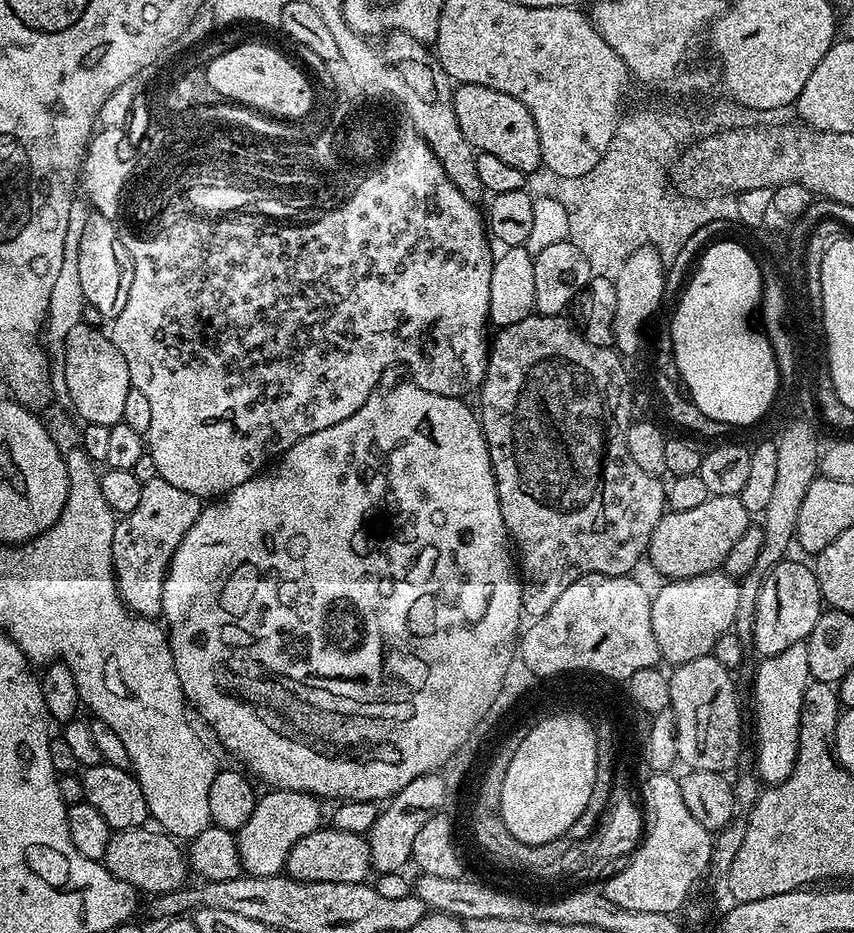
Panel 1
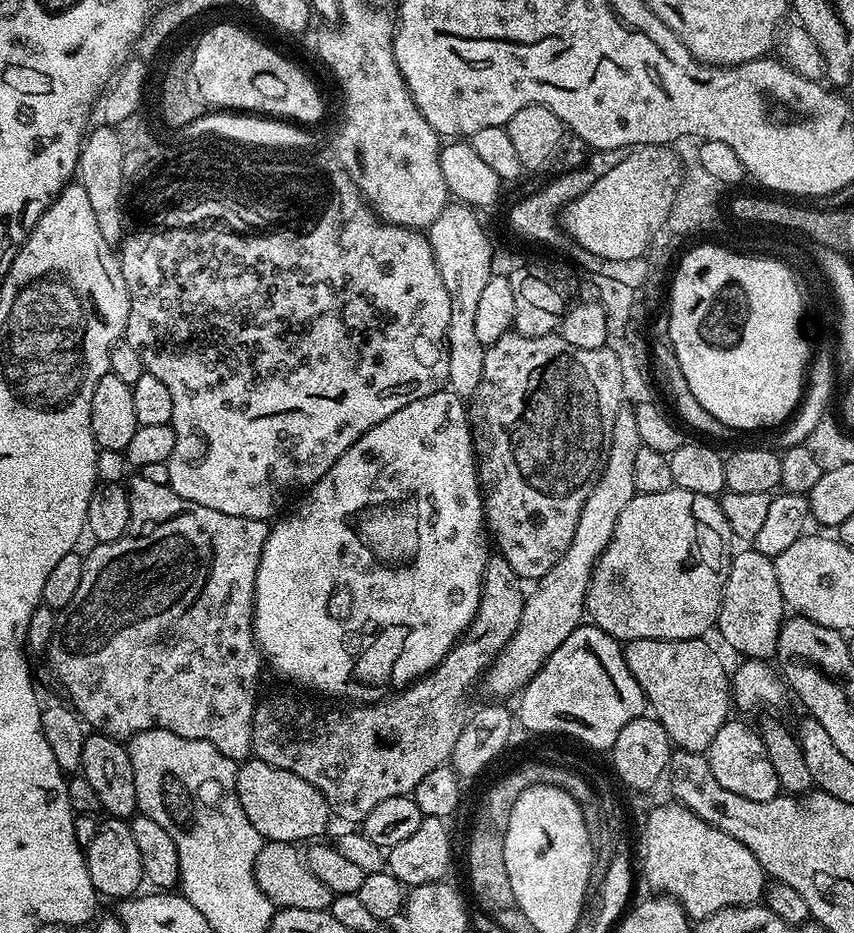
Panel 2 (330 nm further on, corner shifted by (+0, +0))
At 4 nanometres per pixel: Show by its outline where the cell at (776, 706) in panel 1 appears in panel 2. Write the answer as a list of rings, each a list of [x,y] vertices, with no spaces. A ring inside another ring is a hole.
[[[729,718],[722,730],[718,730],[714,742],[710,742],[706,755],[714,778],[718,778],[718,783],[726,786],[726,790],[731,790],[733,794],[742,794],[742,798],[750,798],[750,802],[770,802],[770,798],[781,795],[778,774],[774,774],[766,746],[753,725],[751,728],[736,718]]]

